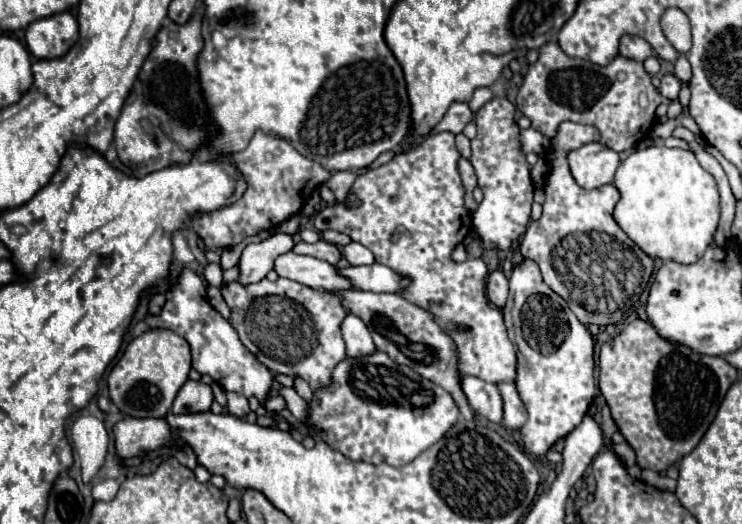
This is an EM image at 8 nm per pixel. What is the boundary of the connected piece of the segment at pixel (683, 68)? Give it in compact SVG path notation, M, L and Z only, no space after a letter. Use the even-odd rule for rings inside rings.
M681 56L677 62L675 62L675 76L683 82L687 82L691 78L691 64L687 62L685 56Z

